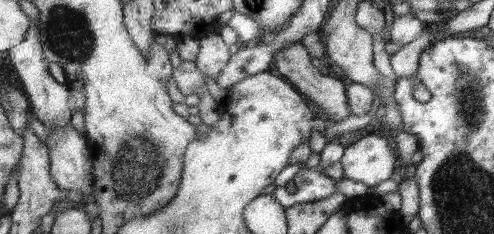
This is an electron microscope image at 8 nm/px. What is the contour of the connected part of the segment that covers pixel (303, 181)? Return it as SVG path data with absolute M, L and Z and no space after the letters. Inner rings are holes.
M303 165L293 178L293 183L295 183L293 193L286 187L276 187L270 195L277 200L277 203L283 205L283 208L289 209L295 204L327 199L329 195L338 191L335 188L337 181L337 179L327 177L317 167L309 168Z

